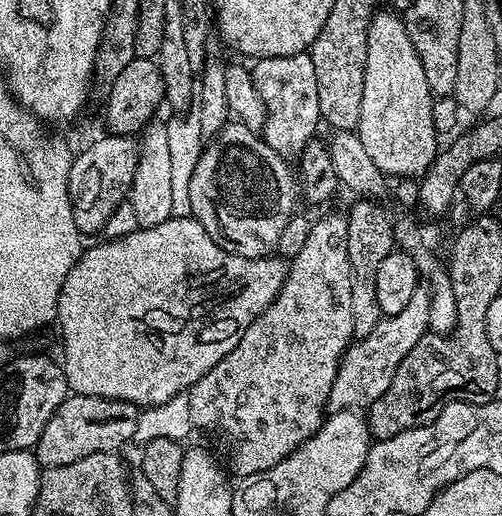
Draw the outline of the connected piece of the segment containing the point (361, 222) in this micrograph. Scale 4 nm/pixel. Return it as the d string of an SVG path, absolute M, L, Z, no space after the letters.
M362 198L348 210L346 227L348 228L348 262L352 272L351 311L353 332L357 339L372 332L374 326L383 317L377 303L376 277L381 261L395 247L393 236L393 217L375 201Z

